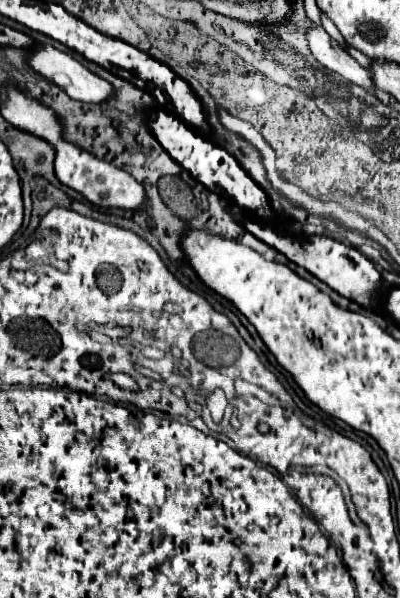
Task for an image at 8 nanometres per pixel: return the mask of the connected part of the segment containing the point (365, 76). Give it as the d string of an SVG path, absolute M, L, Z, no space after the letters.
M309 22L307 26L307 44L311 54L317 58L317 62L321 62L325 68L341 74L343 78L347 78L349 82L363 86L369 92L375 92L373 82L371 82L371 72L363 66L357 64L355 58L349 56L347 50L343 50L339 46L339 42L335 42L325 28L315 26L313 22Z

